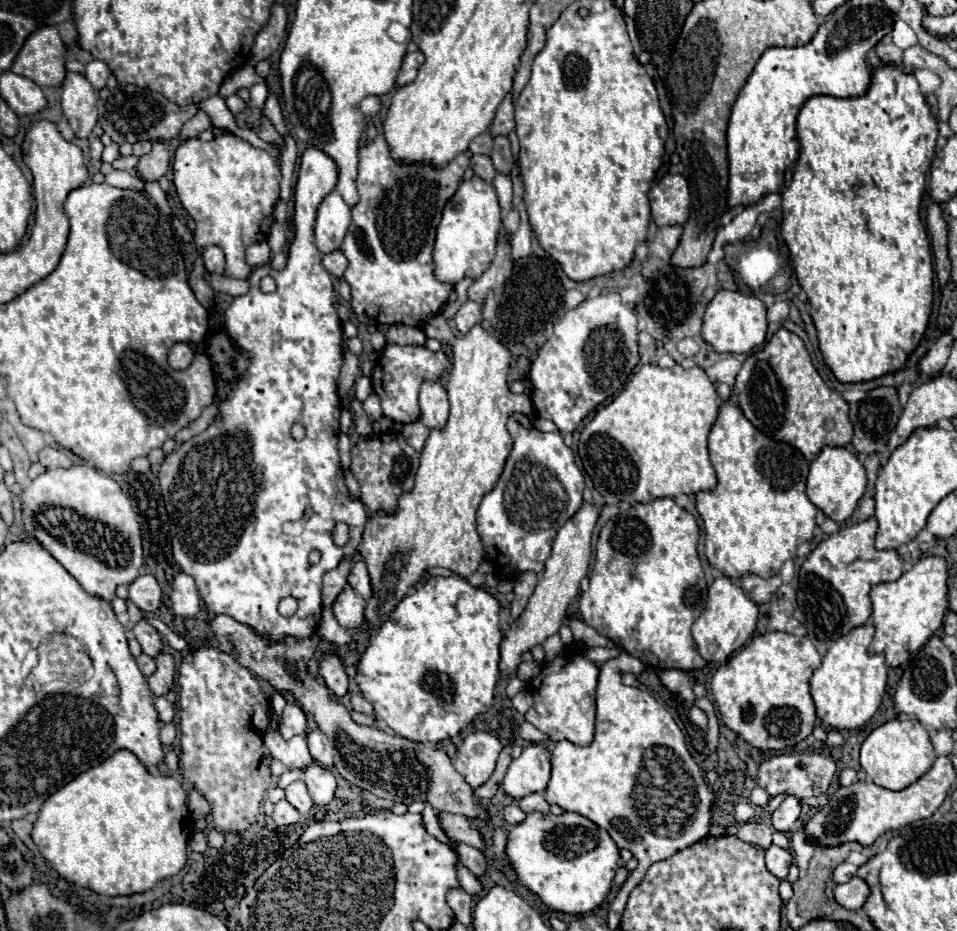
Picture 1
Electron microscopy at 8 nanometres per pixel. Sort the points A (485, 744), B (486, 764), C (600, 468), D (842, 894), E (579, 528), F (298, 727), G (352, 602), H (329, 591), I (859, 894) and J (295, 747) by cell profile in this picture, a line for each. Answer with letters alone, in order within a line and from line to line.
A B
C
D I
E
F
G
H
J

